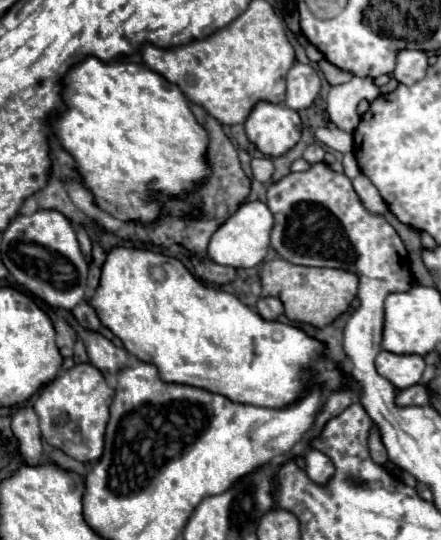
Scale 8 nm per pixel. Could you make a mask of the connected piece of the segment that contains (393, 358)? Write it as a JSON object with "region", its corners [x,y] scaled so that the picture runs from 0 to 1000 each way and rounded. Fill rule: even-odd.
{"region":[[[866,648],[853,663],[853,685],[902,722],[952,707],[961,689],[961,663],[948,656],[889,656]]]}

